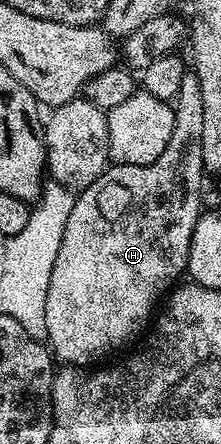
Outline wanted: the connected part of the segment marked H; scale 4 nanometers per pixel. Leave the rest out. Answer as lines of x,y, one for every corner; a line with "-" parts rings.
187,74
184,82
180,82
172,107
174,129
164,152
154,162
150,165
115,163
74,197
72,214
68,214
68,222
64,225
60,254
56,254
56,266
52,266
52,278
48,278
48,298
44,302
48,347
63,365
93,365
101,361
98,359
105,352
128,343
145,326
150,311
152,316
159,301
171,291
173,280
186,272
192,230
196,230
198,217
204,211
204,150
200,146
204,105
200,98
200,82
193,74

